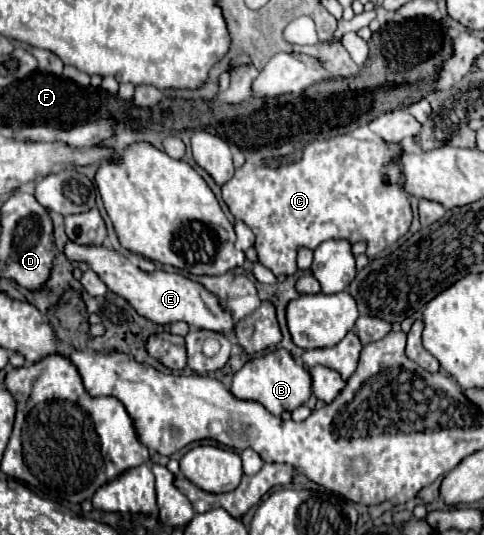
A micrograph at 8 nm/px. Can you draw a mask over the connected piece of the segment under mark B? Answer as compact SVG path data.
M278 348L262 358L254 358L246 362L244 368L234 374L234 382L230 390L236 398L260 402L268 412L272 412L274 416L280 416L308 402L312 394L312 378L304 364L296 362L284 348Z

